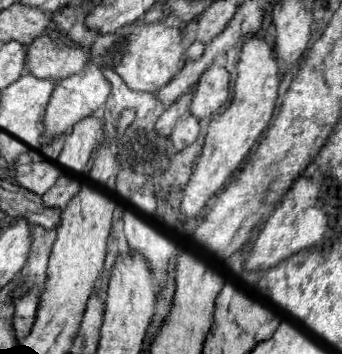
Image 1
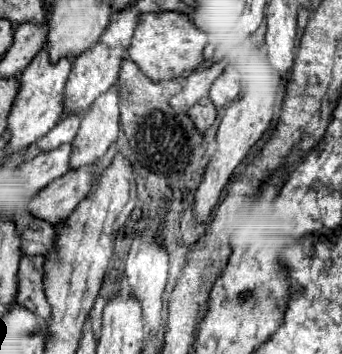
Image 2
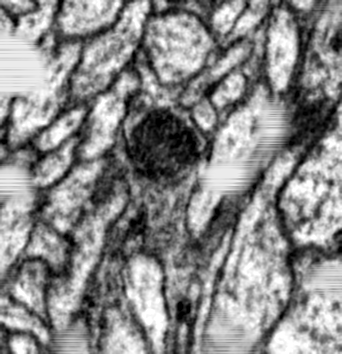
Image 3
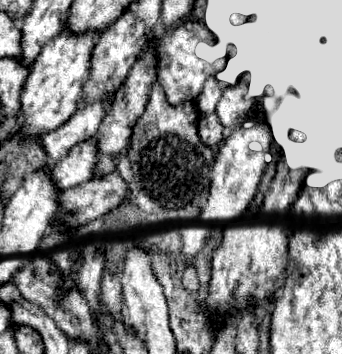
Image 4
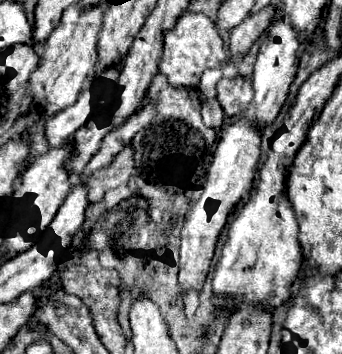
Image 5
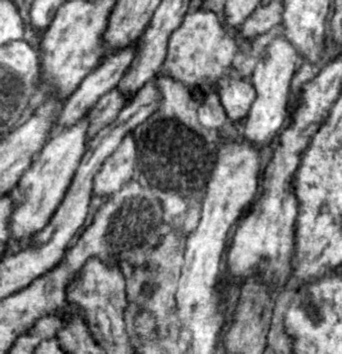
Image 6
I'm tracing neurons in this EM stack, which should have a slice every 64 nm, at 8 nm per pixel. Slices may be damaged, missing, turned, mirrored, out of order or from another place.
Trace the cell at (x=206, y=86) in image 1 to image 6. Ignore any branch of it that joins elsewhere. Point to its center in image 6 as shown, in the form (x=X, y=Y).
(x=236, y=96)

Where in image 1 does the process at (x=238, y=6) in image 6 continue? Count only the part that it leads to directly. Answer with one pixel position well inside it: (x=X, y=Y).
(x=214, y=19)

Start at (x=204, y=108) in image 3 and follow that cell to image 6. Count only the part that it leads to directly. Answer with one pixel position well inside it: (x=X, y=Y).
(x=212, y=115)

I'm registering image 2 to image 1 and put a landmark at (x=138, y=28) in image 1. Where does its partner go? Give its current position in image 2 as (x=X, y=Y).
(x=142, y=11)

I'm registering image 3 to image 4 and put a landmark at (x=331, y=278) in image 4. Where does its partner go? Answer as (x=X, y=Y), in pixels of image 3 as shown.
(x=335, y=302)

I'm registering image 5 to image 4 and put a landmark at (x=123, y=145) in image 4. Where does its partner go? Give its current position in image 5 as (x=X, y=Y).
(x=124, y=129)

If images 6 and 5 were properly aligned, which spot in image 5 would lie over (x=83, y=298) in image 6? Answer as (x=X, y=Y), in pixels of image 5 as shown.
(x=86, y=299)

